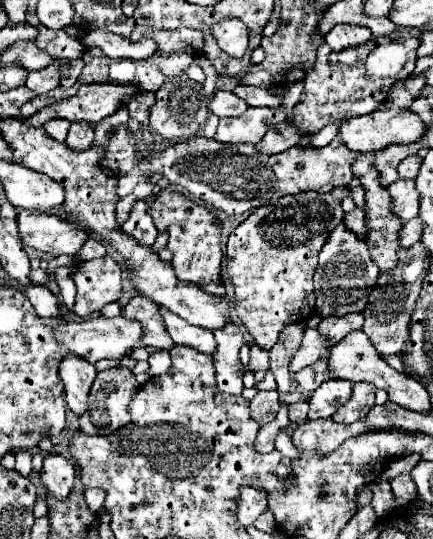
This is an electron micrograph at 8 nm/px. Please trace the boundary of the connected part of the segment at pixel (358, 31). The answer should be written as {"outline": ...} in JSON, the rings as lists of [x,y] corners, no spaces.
{"outline":[[[336,25],[330,29],[330,33],[324,37],[326,43],[334,51],[342,51],[348,47],[356,47],[360,43],[366,43],[372,37],[372,31],[362,25]]]}

